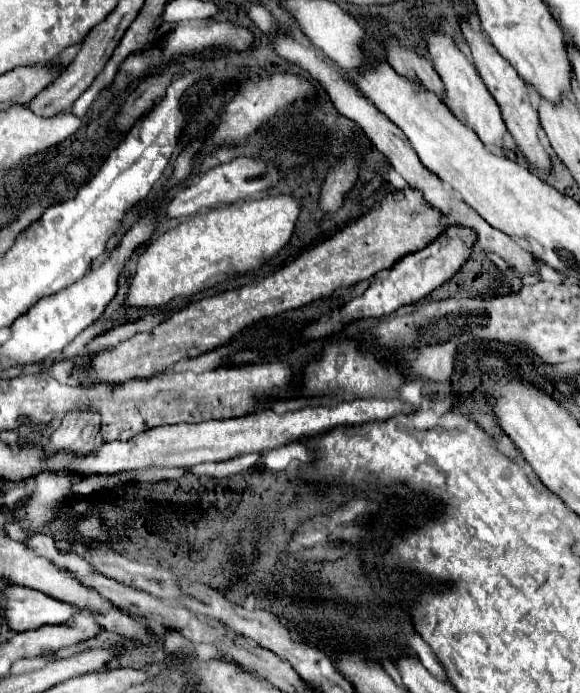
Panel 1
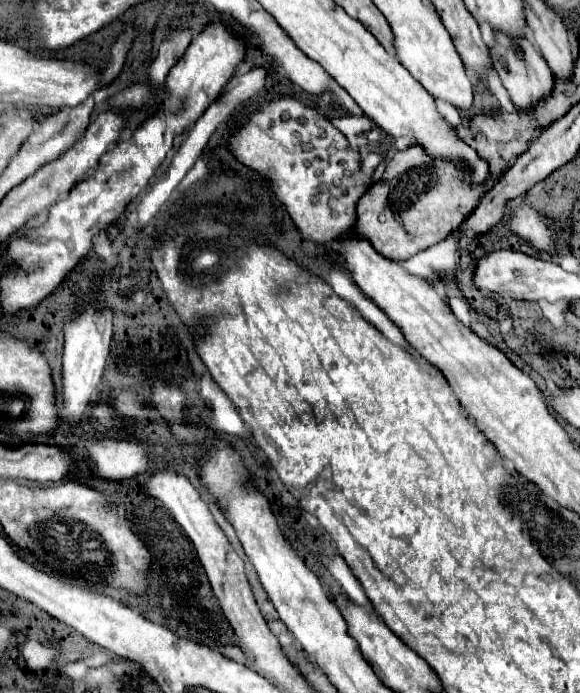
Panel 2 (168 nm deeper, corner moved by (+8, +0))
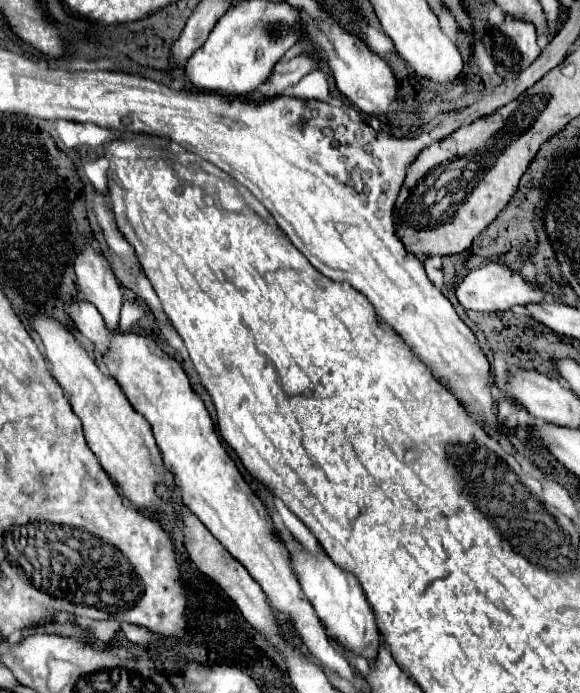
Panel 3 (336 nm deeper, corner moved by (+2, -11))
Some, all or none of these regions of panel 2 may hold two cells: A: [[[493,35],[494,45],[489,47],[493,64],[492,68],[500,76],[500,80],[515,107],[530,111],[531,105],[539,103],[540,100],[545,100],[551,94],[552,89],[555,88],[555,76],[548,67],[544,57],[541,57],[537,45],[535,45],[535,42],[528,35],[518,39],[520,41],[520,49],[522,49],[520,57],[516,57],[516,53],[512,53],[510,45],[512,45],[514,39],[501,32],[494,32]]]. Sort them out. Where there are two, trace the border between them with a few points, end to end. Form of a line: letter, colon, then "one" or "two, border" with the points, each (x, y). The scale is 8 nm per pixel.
A: one

